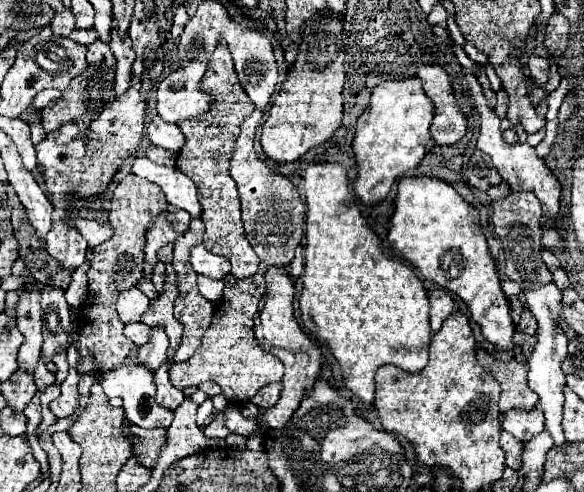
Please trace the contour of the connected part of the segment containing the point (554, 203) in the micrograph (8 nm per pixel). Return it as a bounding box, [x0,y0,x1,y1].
[464,70,560,220]

